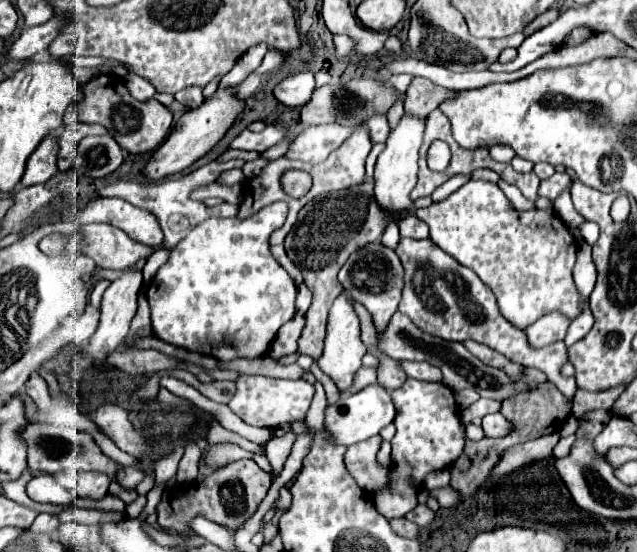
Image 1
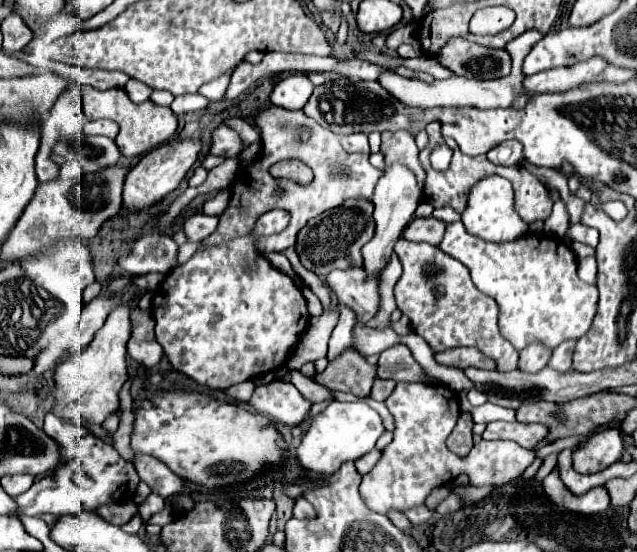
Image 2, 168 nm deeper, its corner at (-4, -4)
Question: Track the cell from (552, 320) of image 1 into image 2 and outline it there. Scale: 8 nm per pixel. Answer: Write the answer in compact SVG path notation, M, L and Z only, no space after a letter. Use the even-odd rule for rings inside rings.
M529 345L527 349L521 351L517 369L525 373L537 373L549 363L549 357L551 357L551 349L543 349L543 345Z

